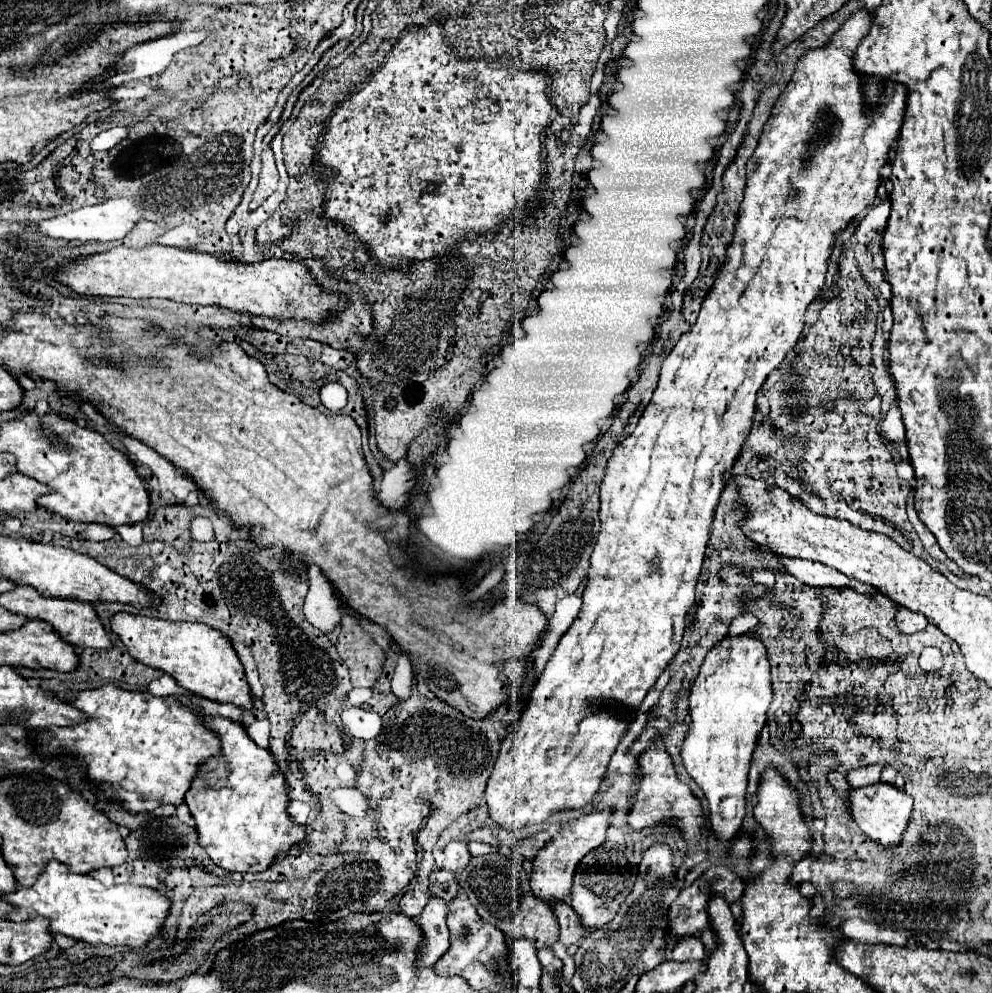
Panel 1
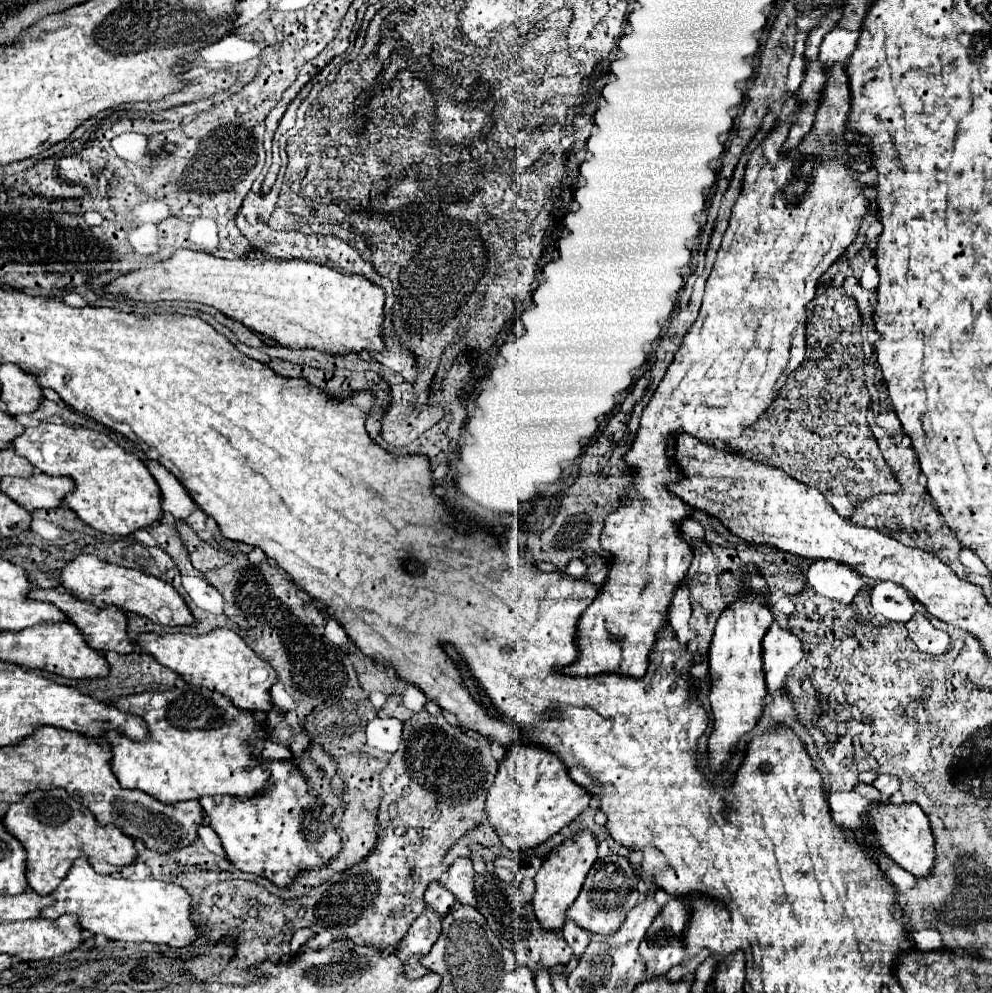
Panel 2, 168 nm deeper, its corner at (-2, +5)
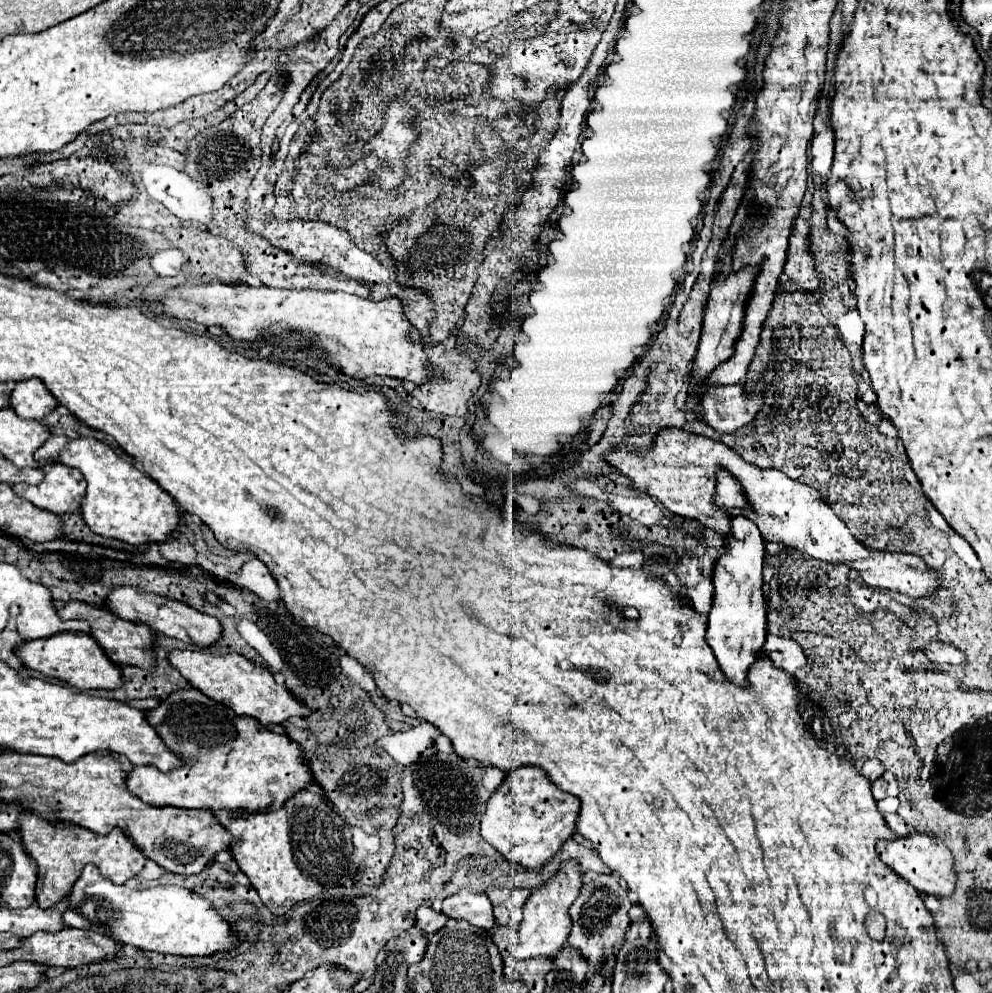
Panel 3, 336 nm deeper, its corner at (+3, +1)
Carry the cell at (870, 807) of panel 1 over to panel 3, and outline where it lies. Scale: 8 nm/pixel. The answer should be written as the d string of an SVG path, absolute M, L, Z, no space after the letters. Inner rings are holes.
M911 833L907 839L897 839L893 843L877 843L877 853L885 865L889 865L901 879L905 879L911 887L915 887L923 895L949 897L957 883L955 859L947 845L927 833Z

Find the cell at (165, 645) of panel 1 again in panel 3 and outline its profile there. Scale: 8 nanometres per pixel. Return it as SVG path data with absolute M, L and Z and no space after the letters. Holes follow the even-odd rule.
M177 649L177 651L171 651L169 659L189 679L189 683L195 689L199 689L213 701L223 703L225 707L233 709L237 715L255 717L263 727L281 725L295 715L307 717L311 713L311 709L303 705L293 693L289 693L287 687L275 681L269 669L255 665L243 655L237 655L237 653L217 655L217 653L205 653L205 651L179 651Z

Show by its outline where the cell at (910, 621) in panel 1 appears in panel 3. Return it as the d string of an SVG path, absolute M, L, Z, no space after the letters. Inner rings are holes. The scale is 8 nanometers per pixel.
M933 641L933 643L929 643L923 649L923 653L933 663L949 663L949 665L961 665L961 663L965 663L965 655L961 651L957 651L957 647L953 647L951 643L945 643L945 641Z

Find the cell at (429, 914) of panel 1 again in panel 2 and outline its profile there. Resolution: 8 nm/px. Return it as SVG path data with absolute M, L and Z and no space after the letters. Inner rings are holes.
M426 909L408 929L404 939L398 945L398 957L404 963L406 977L422 977L426 975L426 967L420 965L420 957L428 955L434 941L440 937L442 917L434 909Z

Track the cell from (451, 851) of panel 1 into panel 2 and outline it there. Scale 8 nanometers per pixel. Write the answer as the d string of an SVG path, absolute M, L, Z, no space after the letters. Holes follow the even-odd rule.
M456 857L454 863L448 867L446 889L456 895L456 899L464 905L474 903L474 869L470 857Z

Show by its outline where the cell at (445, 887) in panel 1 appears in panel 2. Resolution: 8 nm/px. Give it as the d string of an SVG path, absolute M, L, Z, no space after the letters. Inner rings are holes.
M432 881L426 889L426 905L432 907L434 911L438 911L440 915L446 915L454 909L456 897L440 883L440 881Z

